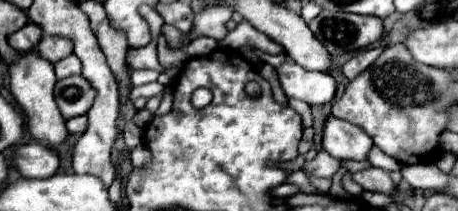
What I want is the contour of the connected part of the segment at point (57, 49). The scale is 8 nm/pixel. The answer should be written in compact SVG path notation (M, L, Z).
M42 35L40 43L38 43L38 53L44 55L46 59L50 59L52 63L58 63L58 59L66 57L72 53L74 43L68 37L60 37L60 35Z

